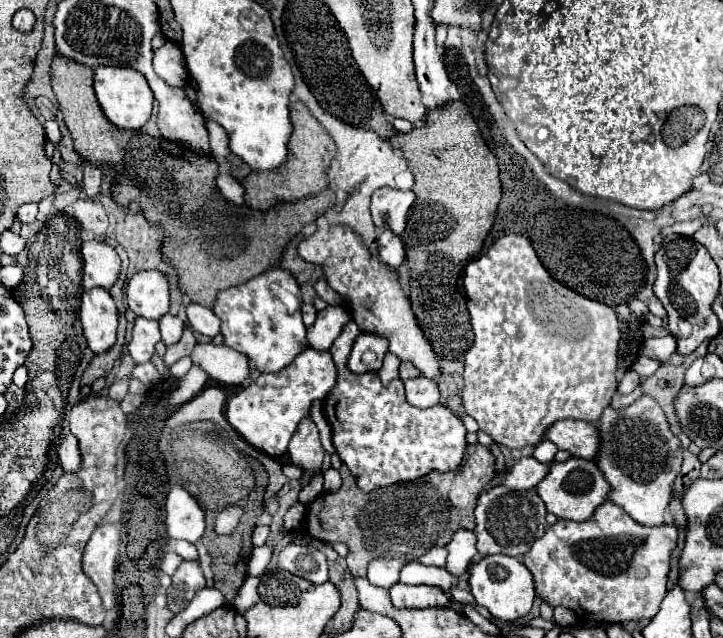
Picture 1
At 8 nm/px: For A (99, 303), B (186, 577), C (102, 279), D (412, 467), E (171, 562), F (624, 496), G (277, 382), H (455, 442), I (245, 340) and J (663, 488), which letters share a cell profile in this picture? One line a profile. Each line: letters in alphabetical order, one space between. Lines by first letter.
A
B
C
D H
E
F J
G
I

